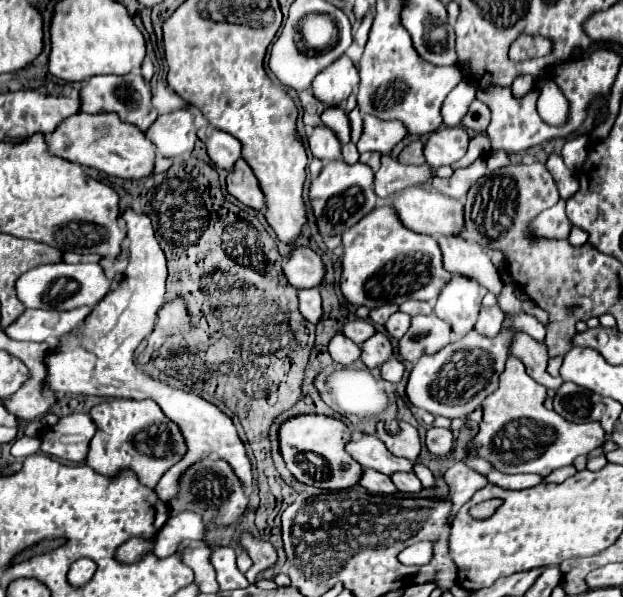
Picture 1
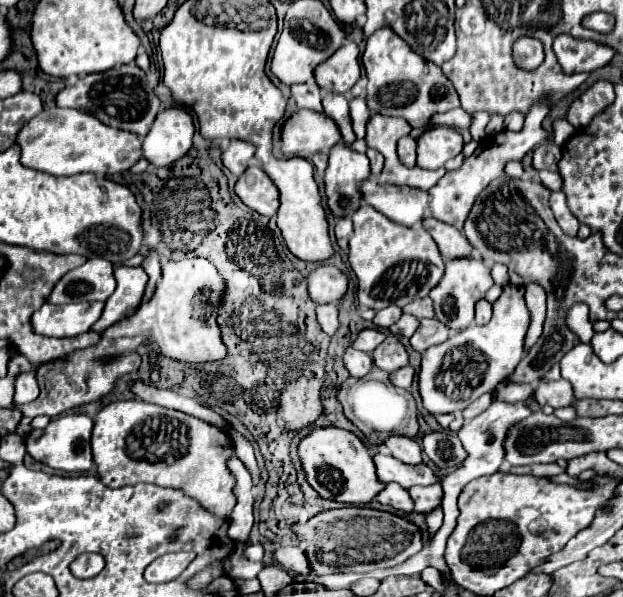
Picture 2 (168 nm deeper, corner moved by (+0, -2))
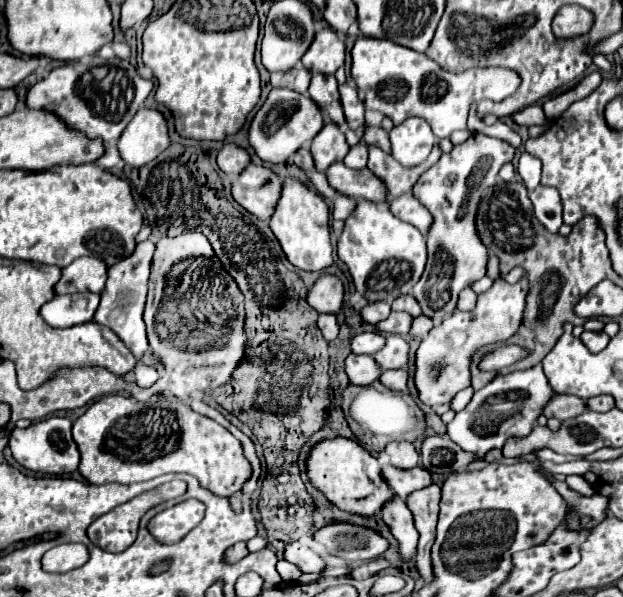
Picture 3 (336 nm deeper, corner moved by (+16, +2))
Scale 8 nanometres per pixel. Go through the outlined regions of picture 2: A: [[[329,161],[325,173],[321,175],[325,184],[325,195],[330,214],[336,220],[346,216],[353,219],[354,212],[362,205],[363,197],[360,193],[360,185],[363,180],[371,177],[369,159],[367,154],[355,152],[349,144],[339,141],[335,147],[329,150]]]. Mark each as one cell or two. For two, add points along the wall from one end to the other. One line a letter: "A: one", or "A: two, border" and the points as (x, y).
A: one

